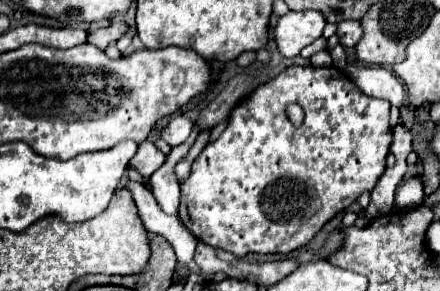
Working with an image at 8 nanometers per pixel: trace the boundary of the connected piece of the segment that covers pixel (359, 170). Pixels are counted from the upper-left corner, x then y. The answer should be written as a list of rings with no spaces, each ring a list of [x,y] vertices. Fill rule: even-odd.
[[[288,67],[278,77],[258,85],[244,103],[234,107],[222,135],[194,159],[190,177],[180,185],[182,223],[196,239],[238,257],[250,251],[266,255],[290,253],[306,245],[338,211],[344,211],[364,191],[376,187],[386,169],[386,155],[392,143],[388,113],[388,101],[364,95],[336,67]],[[292,103],[304,109],[300,127],[286,115],[286,107]]]

